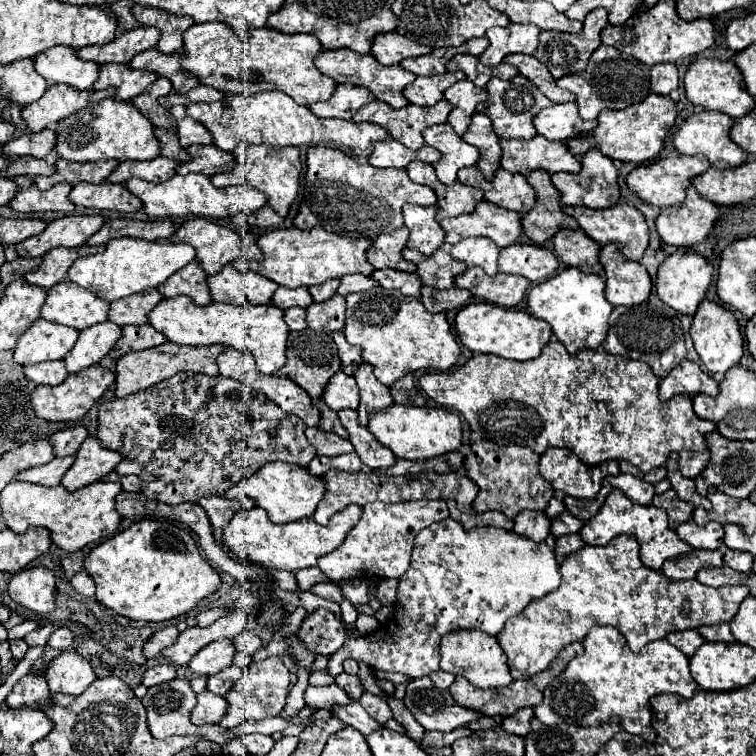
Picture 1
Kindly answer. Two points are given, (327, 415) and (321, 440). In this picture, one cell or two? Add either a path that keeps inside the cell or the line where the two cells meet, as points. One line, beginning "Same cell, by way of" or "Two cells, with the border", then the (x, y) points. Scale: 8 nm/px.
Two cells, with the border (319, 426), (321, 429), (323, 429), (323, 431), (336, 433), (337, 435), (343, 437), (343, 439), (349, 438)

